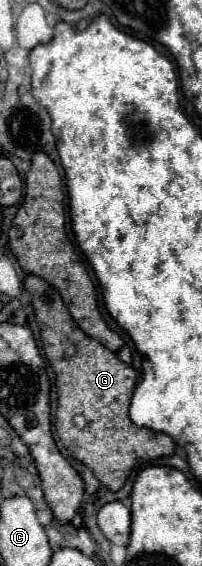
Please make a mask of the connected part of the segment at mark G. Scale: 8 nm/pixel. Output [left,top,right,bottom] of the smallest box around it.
[24,275,176,491]

